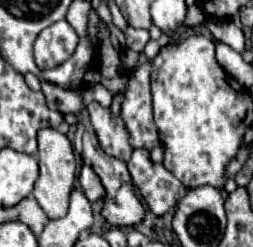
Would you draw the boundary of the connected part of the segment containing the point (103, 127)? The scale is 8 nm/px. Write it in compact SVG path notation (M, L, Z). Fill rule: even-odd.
M125 93L113 95L113 101L109 107L103 107L101 103L93 101L87 105L91 125L99 137L99 143L107 155L113 155L117 159L127 161L131 157L131 143L127 135L127 127L123 127L123 117L119 115L119 107L123 103Z

